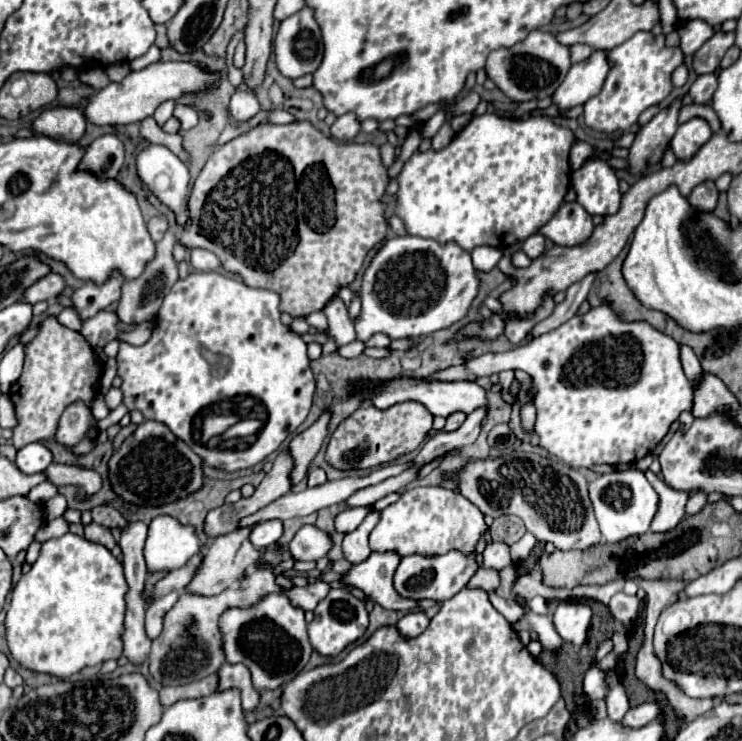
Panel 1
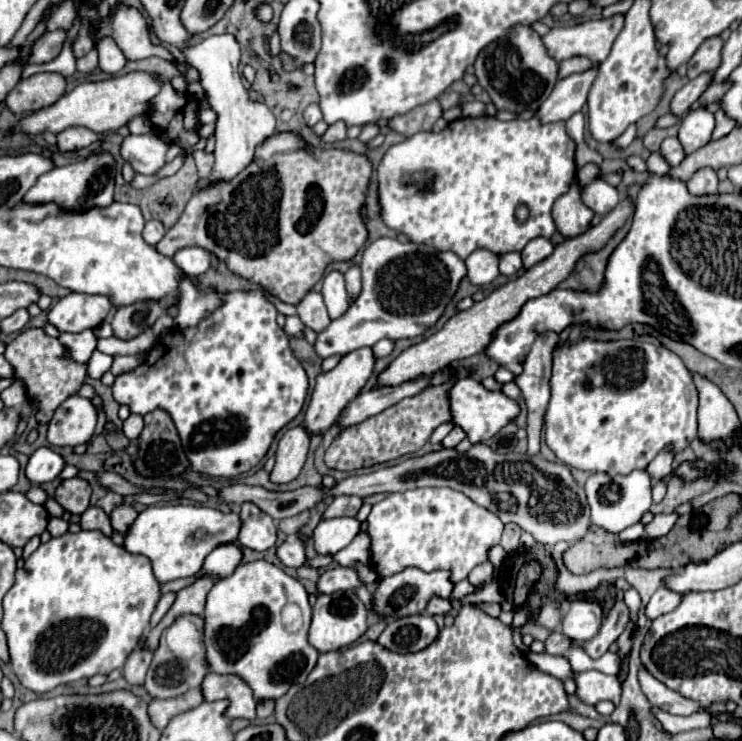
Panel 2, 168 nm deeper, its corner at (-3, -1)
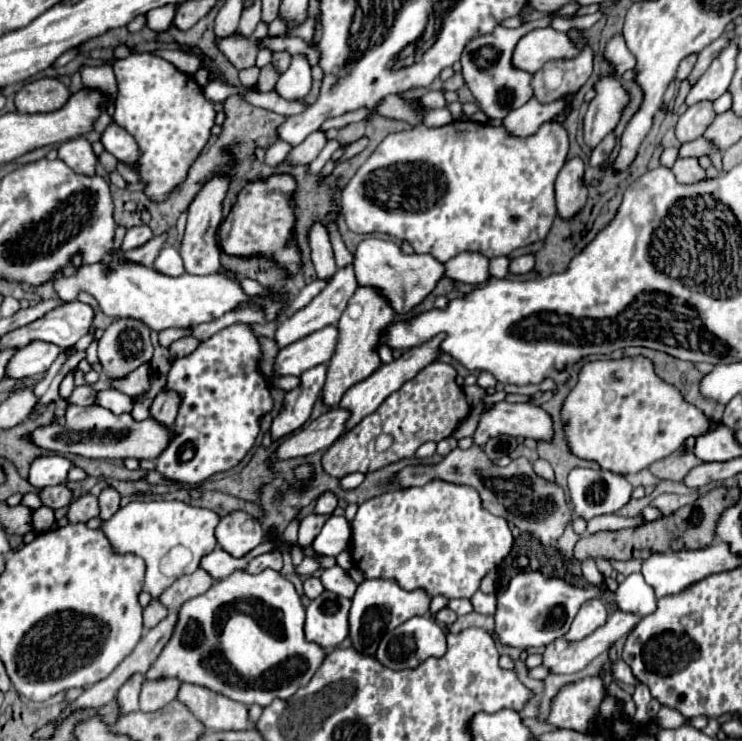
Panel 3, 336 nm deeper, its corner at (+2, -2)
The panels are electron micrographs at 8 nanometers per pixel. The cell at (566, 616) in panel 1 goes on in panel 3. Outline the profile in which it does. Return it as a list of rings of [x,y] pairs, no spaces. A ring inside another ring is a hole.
[[[593,598],[583,602],[579,608],[569,632],[563,636],[567,642],[579,642],[593,634],[597,628],[601,628],[607,622],[607,606],[603,600]]]

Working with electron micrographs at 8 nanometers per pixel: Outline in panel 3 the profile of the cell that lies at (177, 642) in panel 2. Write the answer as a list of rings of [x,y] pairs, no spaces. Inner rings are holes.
[[[155,678],[155,682],[143,680],[141,686],[141,710],[153,712],[175,700],[181,682],[177,678]]]

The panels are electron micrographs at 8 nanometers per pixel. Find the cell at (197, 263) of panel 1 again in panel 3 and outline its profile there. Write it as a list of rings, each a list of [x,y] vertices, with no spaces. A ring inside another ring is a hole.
[[[165,246],[159,254],[159,258],[153,264],[155,270],[169,274],[169,276],[181,276],[185,274],[183,270],[183,258],[179,258],[179,248],[177,246]]]

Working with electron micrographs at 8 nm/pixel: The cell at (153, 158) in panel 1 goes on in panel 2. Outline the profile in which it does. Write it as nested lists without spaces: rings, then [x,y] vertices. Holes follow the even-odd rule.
[[[126,135],[120,143],[120,157],[132,165],[136,173],[154,175],[160,167],[164,167],[164,157],[168,151],[168,141],[158,135]]]

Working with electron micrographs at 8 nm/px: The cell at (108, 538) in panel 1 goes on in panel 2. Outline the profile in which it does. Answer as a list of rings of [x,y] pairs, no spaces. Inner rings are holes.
[[[92,505],[92,507],[88,507],[82,515],[80,515],[80,527],[82,529],[98,529],[98,531],[102,531],[104,535],[112,535],[112,525],[110,525],[110,519],[108,519],[108,515],[100,509],[100,507],[96,507],[96,505]]]

